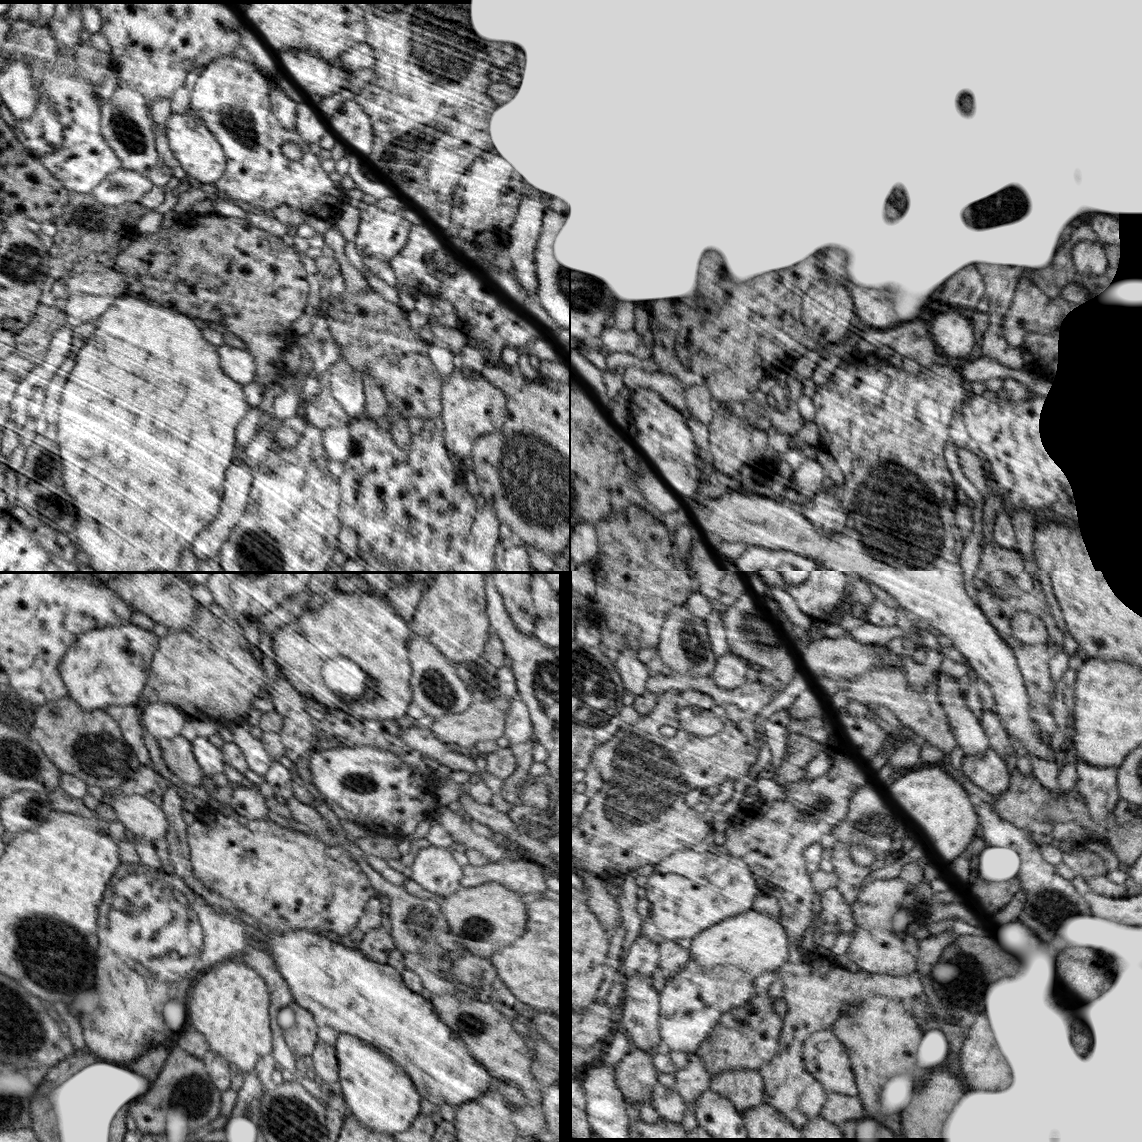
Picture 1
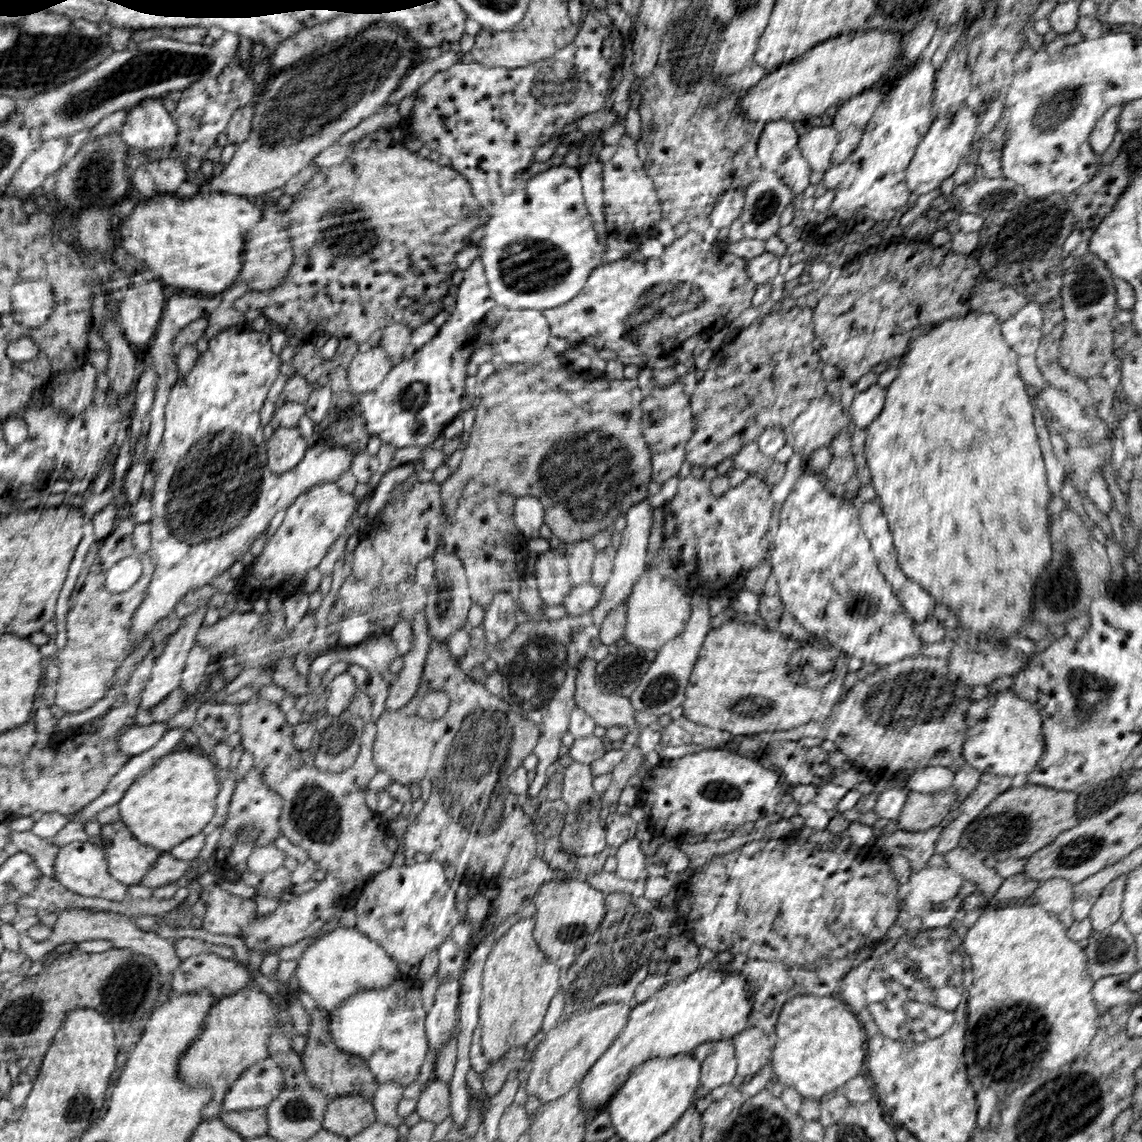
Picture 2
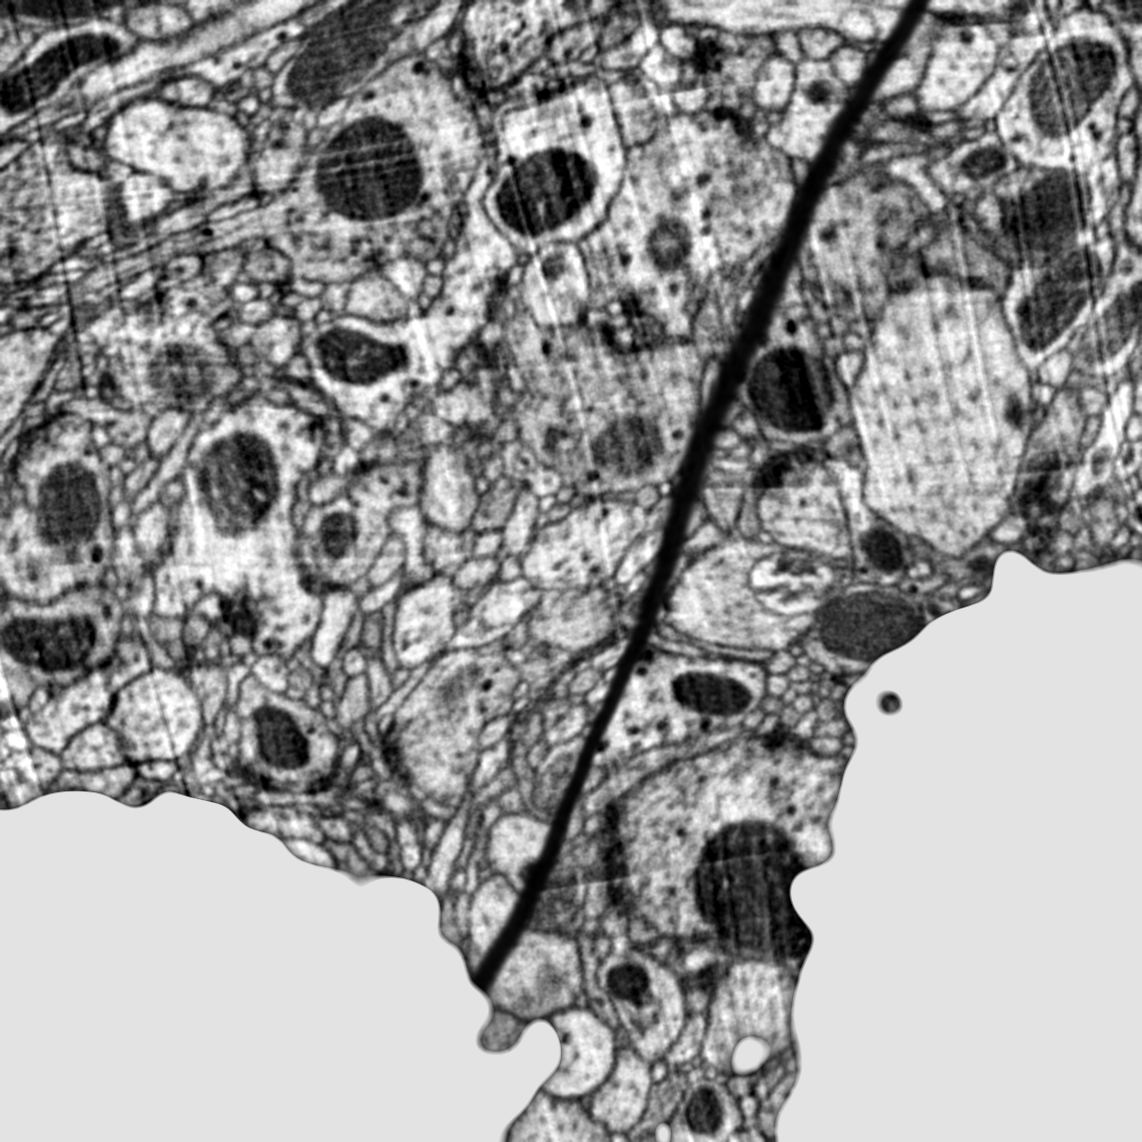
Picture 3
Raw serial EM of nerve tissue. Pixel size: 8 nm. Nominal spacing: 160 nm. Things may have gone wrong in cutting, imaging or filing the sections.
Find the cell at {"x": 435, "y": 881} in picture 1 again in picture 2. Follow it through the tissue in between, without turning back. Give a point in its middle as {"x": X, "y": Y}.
{"x": 631, "y": 864}

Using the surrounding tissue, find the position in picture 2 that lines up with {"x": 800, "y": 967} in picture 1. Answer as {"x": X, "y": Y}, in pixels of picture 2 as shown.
{"x": 299, "y": 994}

